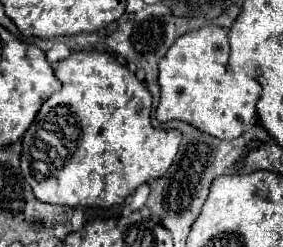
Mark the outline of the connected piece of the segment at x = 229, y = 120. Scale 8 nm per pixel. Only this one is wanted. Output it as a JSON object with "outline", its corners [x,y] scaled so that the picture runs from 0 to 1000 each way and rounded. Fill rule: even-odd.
{"outline":[[[742,97],[657,130],[565,251],[565,421],[551,478],[594,494],[608,478],[671,494],[700,526],[777,567],[841,559],[905,470],[905,413],[926,348],[876,300],[827,300],[806,259],[806,146],[799,121]]]}

